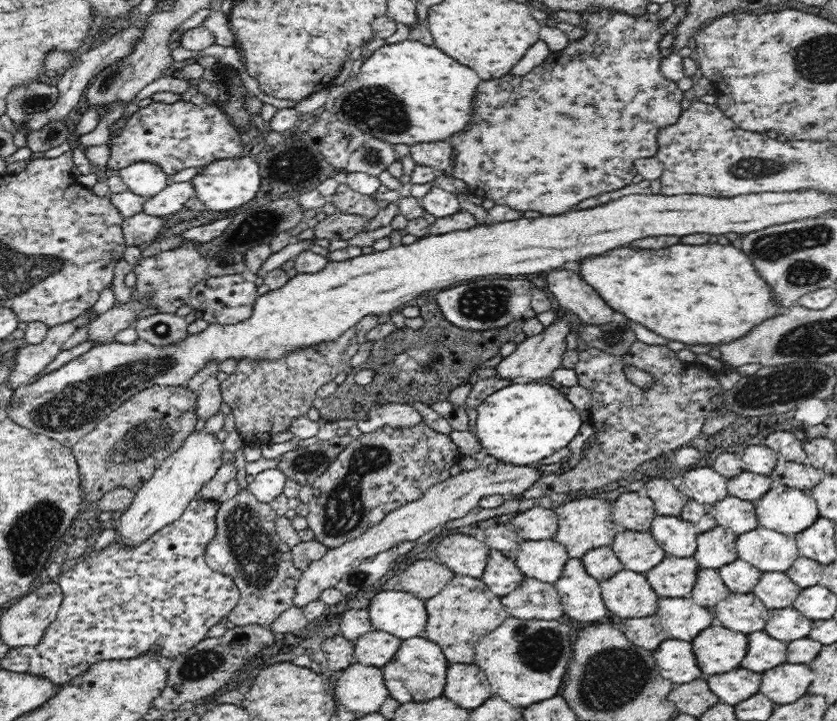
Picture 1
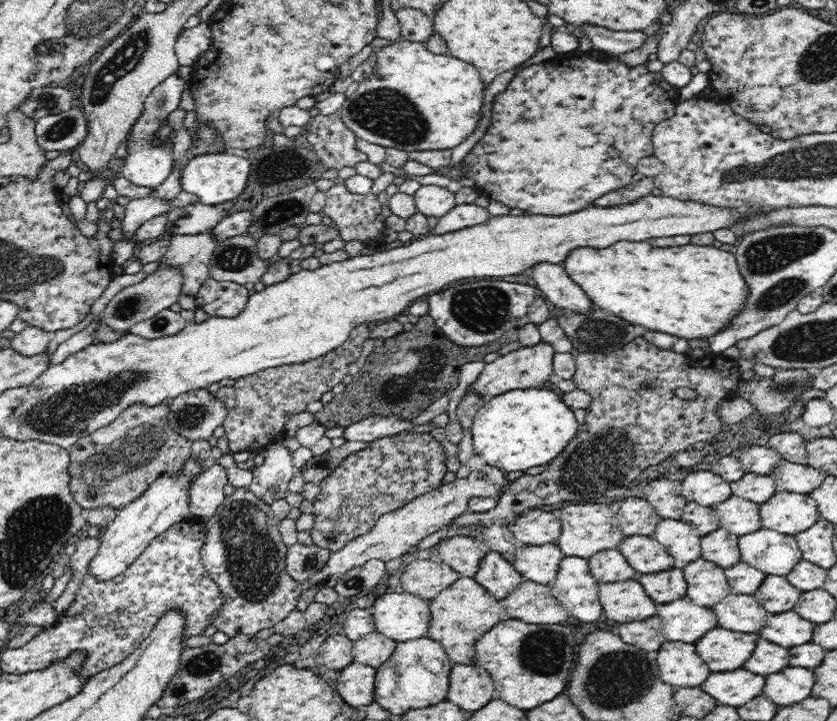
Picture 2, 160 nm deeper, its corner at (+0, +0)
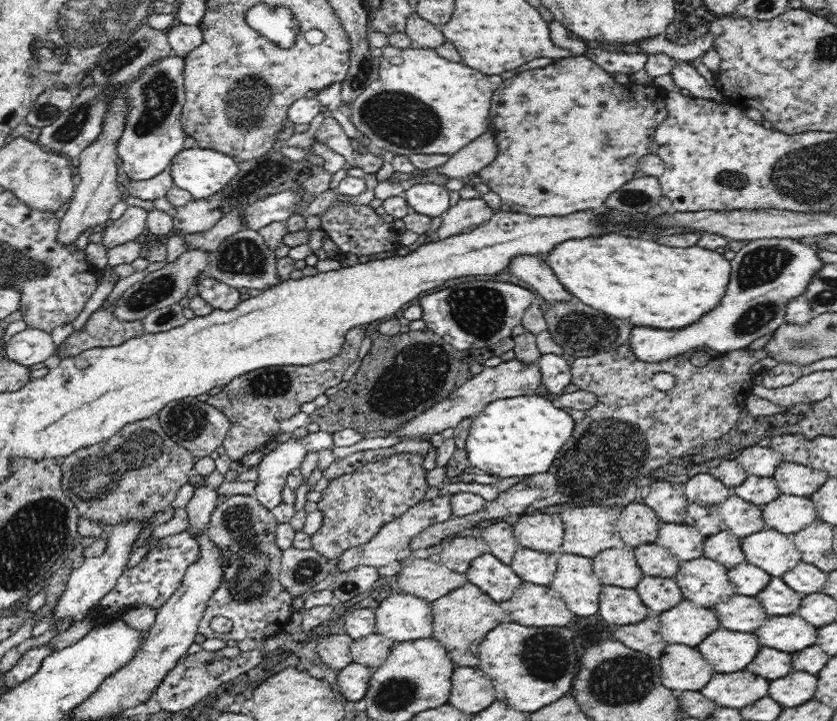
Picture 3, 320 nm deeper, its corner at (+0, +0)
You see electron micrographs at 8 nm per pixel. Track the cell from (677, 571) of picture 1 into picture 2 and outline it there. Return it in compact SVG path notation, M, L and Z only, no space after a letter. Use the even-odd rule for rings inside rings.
M680 567L659 573L638 574L640 585L657 605L674 602L687 596L686 579Z

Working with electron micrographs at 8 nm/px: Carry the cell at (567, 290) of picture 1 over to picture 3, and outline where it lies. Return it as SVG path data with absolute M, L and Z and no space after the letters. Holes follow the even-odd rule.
M522 254L510 258L508 264L509 272L516 278L524 280L528 286L540 294L540 302L547 304L549 302L568 302L575 300L572 293L569 293L554 271L550 269L544 257L532 256L531 254Z

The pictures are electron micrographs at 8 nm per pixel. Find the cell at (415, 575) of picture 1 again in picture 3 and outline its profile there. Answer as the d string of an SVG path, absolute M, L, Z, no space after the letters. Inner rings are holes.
M419 559L409 565L403 564L397 576L398 585L404 593L417 596L430 604L469 582L466 573L454 572L442 563Z

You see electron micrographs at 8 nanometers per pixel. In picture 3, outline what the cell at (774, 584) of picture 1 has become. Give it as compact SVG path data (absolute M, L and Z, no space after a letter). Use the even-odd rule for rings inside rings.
M772 577L768 586L757 594L762 608L770 617L794 614L804 595L792 590L782 577Z

